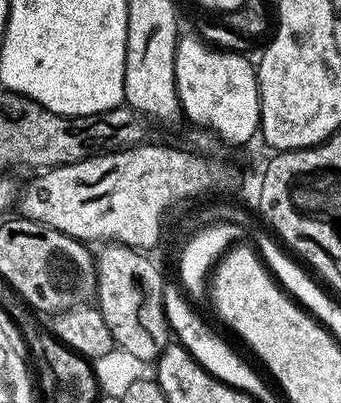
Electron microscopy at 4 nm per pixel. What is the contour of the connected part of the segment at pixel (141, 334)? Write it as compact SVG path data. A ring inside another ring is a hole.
M103 244L97 249L96 305L110 328L113 342L127 353L144 361L155 362L168 347L172 337L163 308L163 285L166 282L155 263L137 248Z

